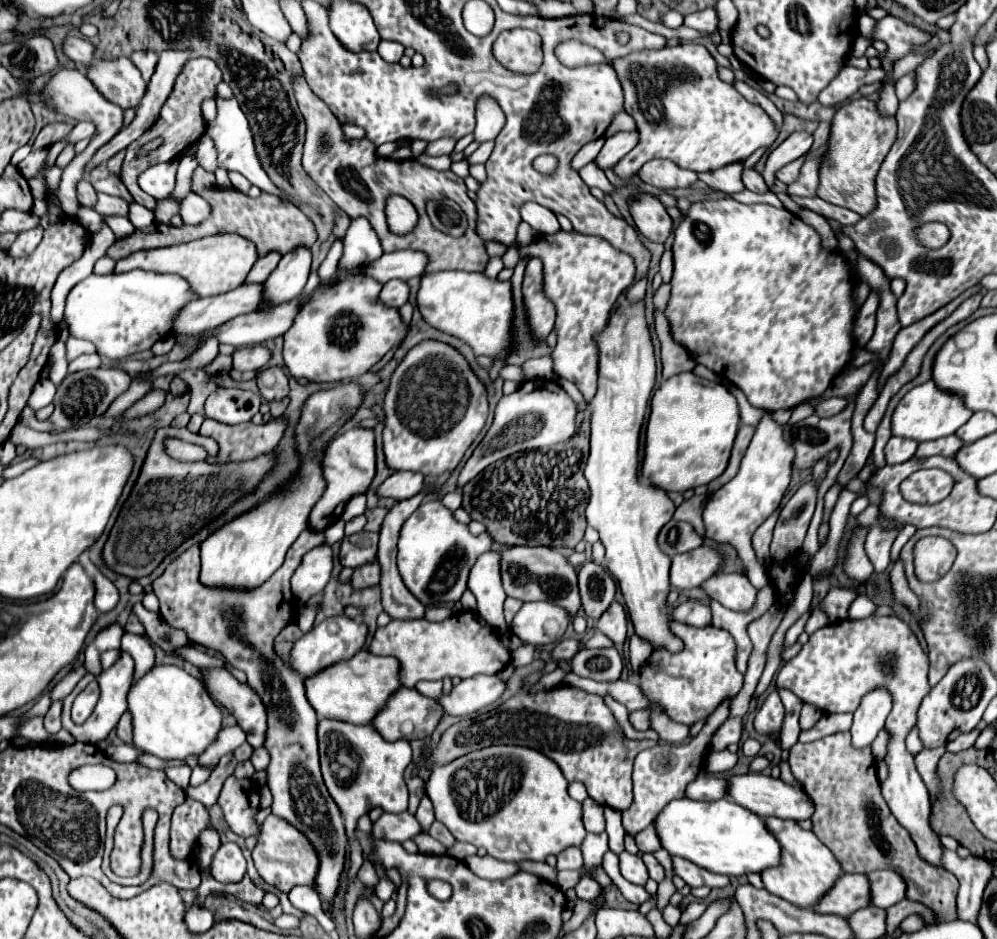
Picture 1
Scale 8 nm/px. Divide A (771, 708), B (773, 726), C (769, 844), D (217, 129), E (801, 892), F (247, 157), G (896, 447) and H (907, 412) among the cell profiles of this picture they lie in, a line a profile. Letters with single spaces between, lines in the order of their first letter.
A B
C
D F
E
G
H

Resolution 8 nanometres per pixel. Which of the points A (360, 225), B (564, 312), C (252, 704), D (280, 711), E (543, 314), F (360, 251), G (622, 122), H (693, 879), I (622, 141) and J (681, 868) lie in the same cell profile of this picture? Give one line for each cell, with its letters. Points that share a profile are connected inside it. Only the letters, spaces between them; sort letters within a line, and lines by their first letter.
A F
B
C
D
E
G
H J
I

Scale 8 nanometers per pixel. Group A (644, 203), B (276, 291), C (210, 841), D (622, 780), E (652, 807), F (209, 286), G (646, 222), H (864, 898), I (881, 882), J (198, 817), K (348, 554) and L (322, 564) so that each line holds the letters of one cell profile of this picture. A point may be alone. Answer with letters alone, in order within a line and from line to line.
A G
B
C
D
E
F
H
I
J
K
L

